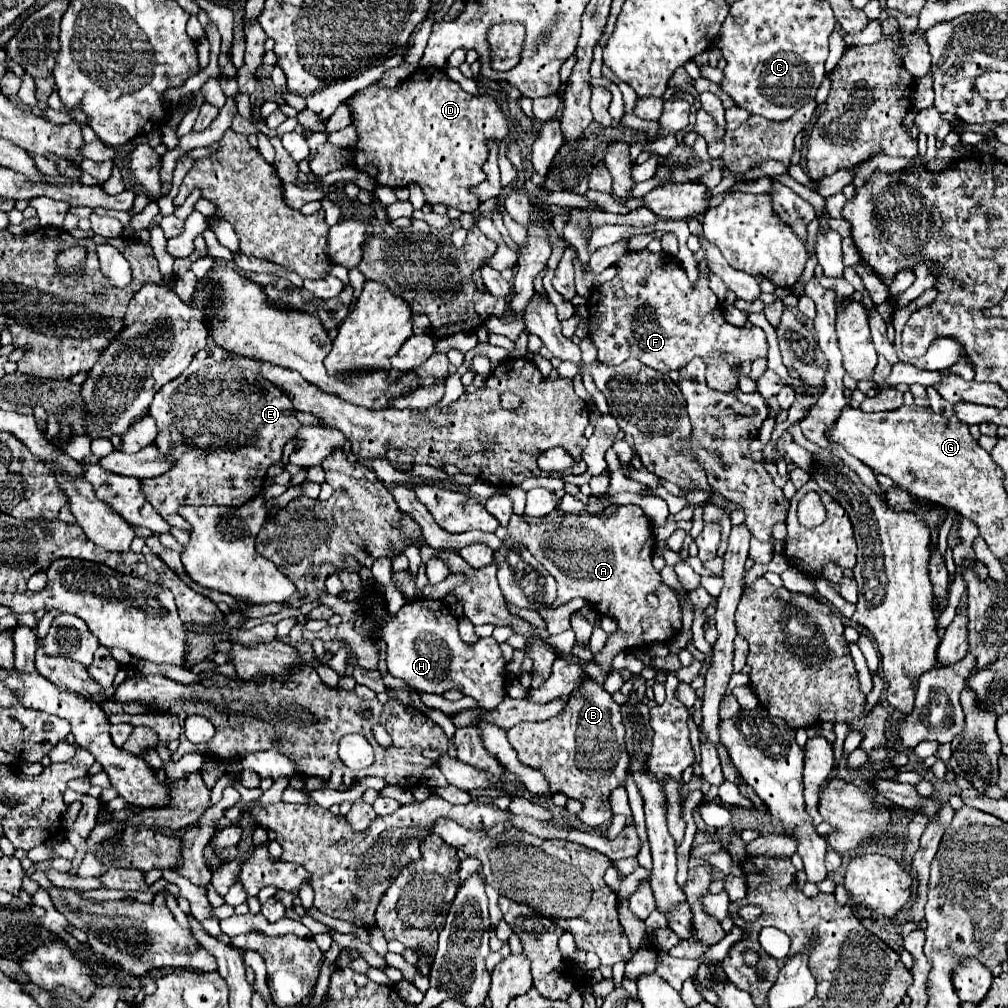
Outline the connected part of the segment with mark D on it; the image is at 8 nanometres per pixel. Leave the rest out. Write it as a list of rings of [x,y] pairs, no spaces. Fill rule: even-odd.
[[[429,67],[417,69],[395,89],[381,89],[377,85],[363,89],[361,93],[351,97],[349,109],[359,139],[349,153],[339,151],[337,147],[333,149],[341,169],[345,155],[351,155],[355,161],[355,169],[367,173],[371,179],[377,181],[377,185],[387,185],[395,189],[409,183],[419,183],[429,203],[451,205],[465,213],[473,213],[479,209],[481,201],[471,189],[487,179],[483,173],[483,163],[489,157],[487,141],[503,139],[507,135],[507,117],[491,97],[471,97],[455,81],[451,81],[443,69]]]

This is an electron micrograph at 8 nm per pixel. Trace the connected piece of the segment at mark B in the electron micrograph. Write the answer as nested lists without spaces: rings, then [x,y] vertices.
[[[589,681],[585,687],[573,691],[571,701],[559,715],[541,723],[519,723],[507,731],[507,737],[525,765],[545,773],[553,793],[565,793],[583,803],[583,809],[577,813],[583,827],[609,827],[613,817],[609,793],[615,787],[625,785],[629,755],[623,741],[625,725],[621,709],[599,683]]]

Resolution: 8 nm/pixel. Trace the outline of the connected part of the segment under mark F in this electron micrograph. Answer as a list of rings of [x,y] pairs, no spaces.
[[[629,251],[629,253],[625,253],[623,257],[619,257],[615,265],[617,265],[617,269],[619,269],[617,275],[615,275],[609,283],[599,285],[599,287],[593,291],[591,299],[589,299],[589,337],[591,337],[591,341],[595,343],[595,347],[597,347],[597,351],[599,351],[597,359],[599,359],[601,363],[605,363],[605,365],[619,365],[619,363],[627,361],[629,357],[635,357],[635,359],[639,359],[641,363],[649,365],[649,367],[655,369],[655,371],[671,373],[671,371],[679,371],[681,367],[685,367],[693,357],[701,357],[701,359],[705,361],[705,365],[707,365],[707,385],[709,385],[711,389],[715,389],[715,391],[729,393],[729,391],[737,389],[737,385],[739,385],[739,377],[733,373],[733,367],[741,365],[743,361],[751,361],[751,363],[753,363],[755,359],[767,357],[769,345],[767,345],[767,337],[765,337],[763,329],[759,329],[759,327],[751,327],[751,329],[747,329],[747,327],[733,327],[733,325],[729,325],[729,323],[725,321],[725,317],[723,317],[721,305],[719,305],[715,293],[709,289],[707,279],[705,279],[705,277],[699,277],[697,287],[691,287],[691,283],[689,283],[689,279],[687,279],[687,273],[683,271],[683,267],[677,263],[675,257],[669,257],[667,253],[659,253],[659,261],[657,261],[657,255],[653,255],[653,253],[643,255],[641,251],[637,251],[637,253],[631,253],[631,251]]]

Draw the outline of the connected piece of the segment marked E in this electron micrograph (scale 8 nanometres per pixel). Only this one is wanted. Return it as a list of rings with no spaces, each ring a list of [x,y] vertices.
[[[207,343],[205,349],[193,355],[193,361],[179,377],[157,391],[149,407],[149,415],[157,423],[157,447],[161,447],[165,455],[173,455],[177,465],[157,479],[143,481],[143,493],[147,501],[169,525],[181,527],[185,531],[189,531],[189,527],[185,527],[183,519],[177,515],[177,509],[183,505],[239,507],[241,503],[247,503],[253,499],[253,495],[263,491],[267,469],[281,461],[285,443],[293,437],[297,427],[301,427],[293,413],[295,407],[289,403],[289,399],[285,399],[277,387],[265,383],[265,379],[257,375],[255,361],[231,355],[227,349]]]

